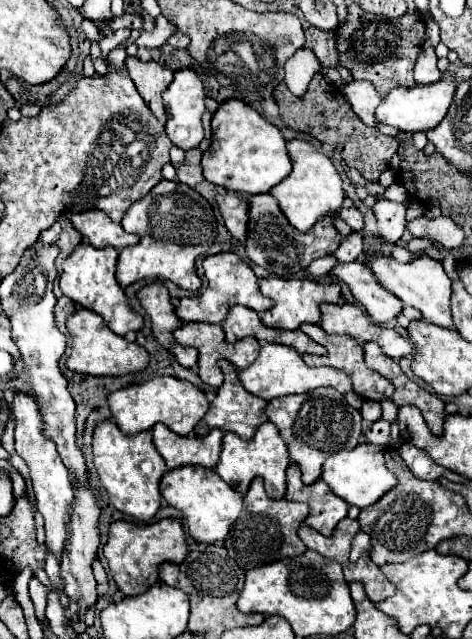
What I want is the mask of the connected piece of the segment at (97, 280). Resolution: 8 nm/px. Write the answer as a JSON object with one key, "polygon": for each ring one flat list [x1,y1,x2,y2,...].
{"polygon":[[81,242,63,262,63,274,59,278,59,286,67,298,71,298,75,304,87,310,97,312,115,334,125,336,127,332,137,332,143,326,143,318,129,308,123,288,115,280,117,254,119,252,115,248,95,248,87,242]]}

